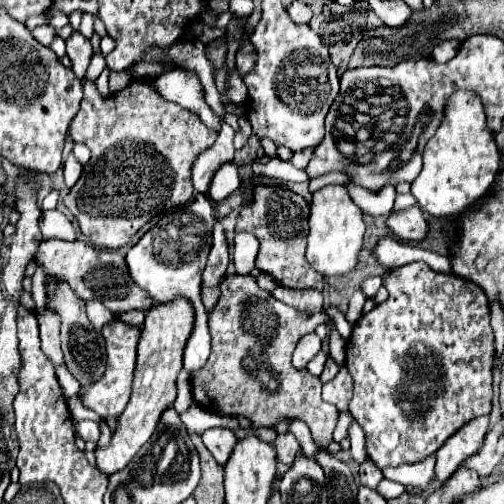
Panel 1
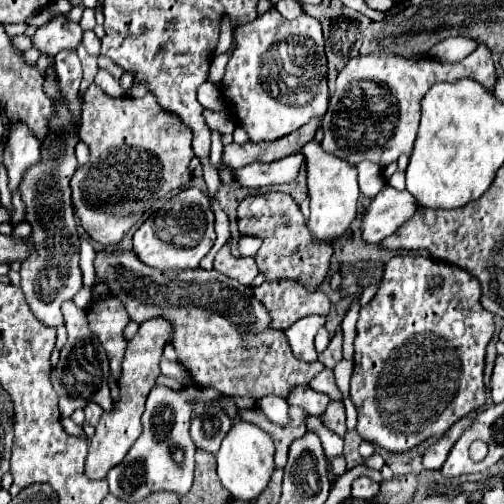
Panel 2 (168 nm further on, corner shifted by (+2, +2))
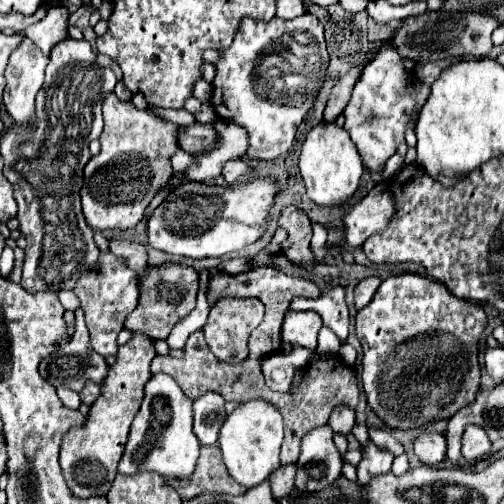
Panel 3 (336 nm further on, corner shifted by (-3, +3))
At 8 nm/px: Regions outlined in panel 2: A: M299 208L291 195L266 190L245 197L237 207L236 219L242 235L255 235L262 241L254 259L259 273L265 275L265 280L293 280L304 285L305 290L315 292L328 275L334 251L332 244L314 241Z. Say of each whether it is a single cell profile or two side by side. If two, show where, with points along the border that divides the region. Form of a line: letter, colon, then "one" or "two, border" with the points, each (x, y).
A: one

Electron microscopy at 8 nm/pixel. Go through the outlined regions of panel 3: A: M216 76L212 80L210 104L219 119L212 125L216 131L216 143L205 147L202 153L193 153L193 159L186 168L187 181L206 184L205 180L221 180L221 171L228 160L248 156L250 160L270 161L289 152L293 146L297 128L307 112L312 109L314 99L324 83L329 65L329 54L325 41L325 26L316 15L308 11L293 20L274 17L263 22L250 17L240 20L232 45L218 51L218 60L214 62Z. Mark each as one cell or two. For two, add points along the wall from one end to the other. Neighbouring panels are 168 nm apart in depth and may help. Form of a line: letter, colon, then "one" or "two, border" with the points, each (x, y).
A: two, border (219, 119), (236, 123), (246, 132), (247, 148), (244, 152), (245, 154)

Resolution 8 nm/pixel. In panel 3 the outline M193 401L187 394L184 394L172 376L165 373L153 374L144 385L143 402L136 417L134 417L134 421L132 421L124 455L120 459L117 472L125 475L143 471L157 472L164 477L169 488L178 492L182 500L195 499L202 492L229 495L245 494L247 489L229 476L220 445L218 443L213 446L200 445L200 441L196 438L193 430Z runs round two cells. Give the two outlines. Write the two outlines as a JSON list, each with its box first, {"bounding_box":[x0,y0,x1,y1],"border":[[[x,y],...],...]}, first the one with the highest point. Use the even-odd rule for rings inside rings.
[{"bounding_box":[117,373,200,479],"border":[[[165,373],[153,374],[144,385],[144,398],[129,430],[124,455],[117,472],[157,472],[164,479],[187,479],[196,467],[200,441],[193,430],[193,399],[184,394],[176,380]]]},{"bounding_box":[165,445,247,500],"border":[[[200,445],[196,467],[187,479],[165,479],[166,485],[178,492],[182,500],[195,499],[202,492],[241,495],[247,489],[236,483],[225,468],[220,445]]]}]

